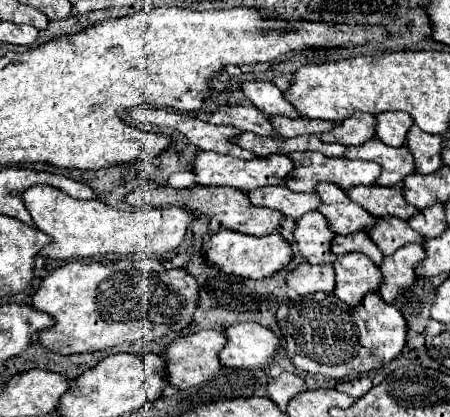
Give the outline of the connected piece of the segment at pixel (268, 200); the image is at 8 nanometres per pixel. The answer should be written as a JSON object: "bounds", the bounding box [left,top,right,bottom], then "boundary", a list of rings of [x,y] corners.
{"bounds":[248,186,320,220],"boundary":[[[262,186],[248,192],[248,200],[254,206],[266,206],[272,210],[278,210],[280,214],[298,220],[304,216],[304,212],[316,210],[320,204],[320,198],[312,194],[296,194],[284,186]]]}

